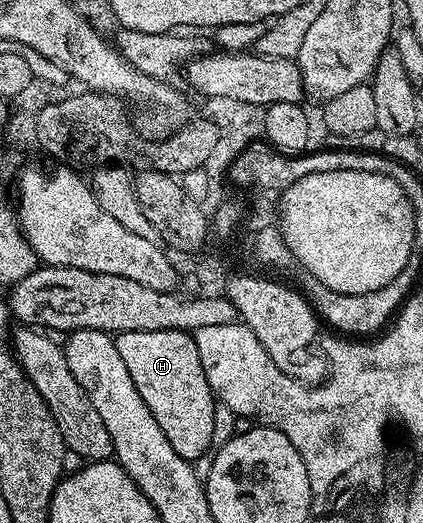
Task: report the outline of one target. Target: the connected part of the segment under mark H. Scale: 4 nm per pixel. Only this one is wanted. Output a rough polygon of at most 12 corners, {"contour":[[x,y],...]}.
{"contour":[[186,331],[115,340],[146,409],[189,461],[218,399]]}

